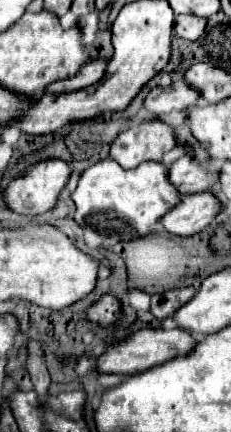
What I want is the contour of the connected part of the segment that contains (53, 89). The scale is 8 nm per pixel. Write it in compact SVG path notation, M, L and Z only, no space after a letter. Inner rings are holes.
M91 59L89 63L85 63L81 67L81 71L77 75L63 79L63 81L55 81L55 83L47 85L45 91L49 91L49 93L69 93L69 91L85 89L85 87L97 83L103 77L103 71L105 71L105 59Z

